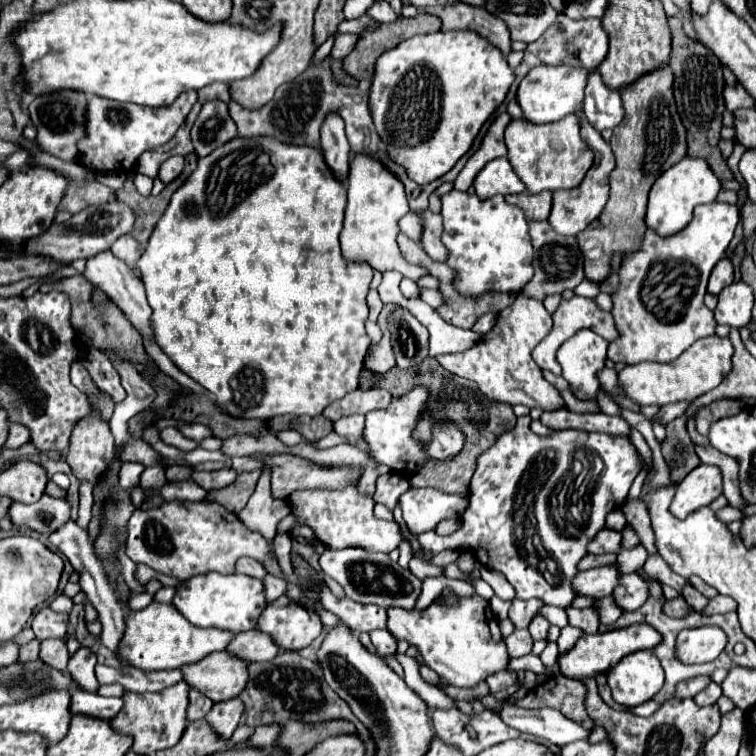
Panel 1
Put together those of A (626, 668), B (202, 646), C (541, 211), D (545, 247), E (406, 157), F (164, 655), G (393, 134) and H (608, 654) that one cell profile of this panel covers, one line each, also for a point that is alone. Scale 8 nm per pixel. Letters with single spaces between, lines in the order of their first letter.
A
B F
C
D
E G
H

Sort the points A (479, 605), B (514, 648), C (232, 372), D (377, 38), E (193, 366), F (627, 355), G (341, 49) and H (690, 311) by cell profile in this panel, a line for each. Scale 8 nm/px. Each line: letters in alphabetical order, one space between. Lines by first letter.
A
B
C E
D
F H
G

